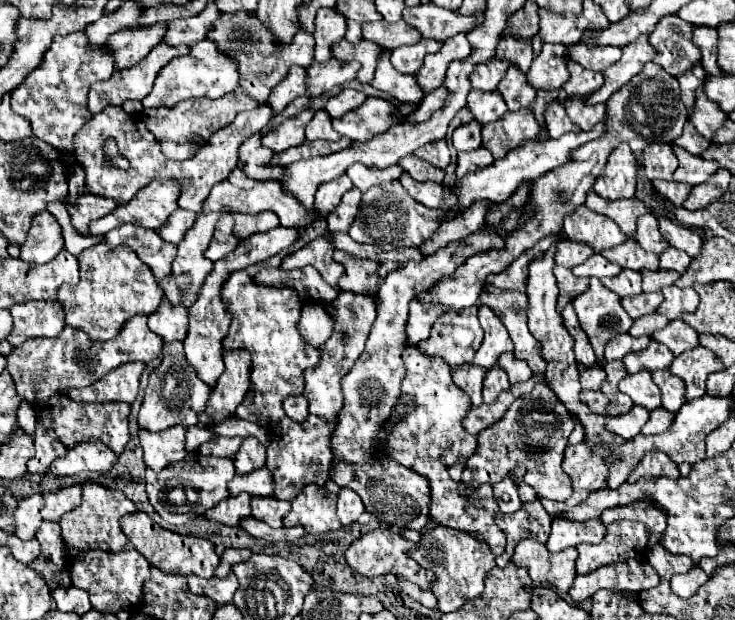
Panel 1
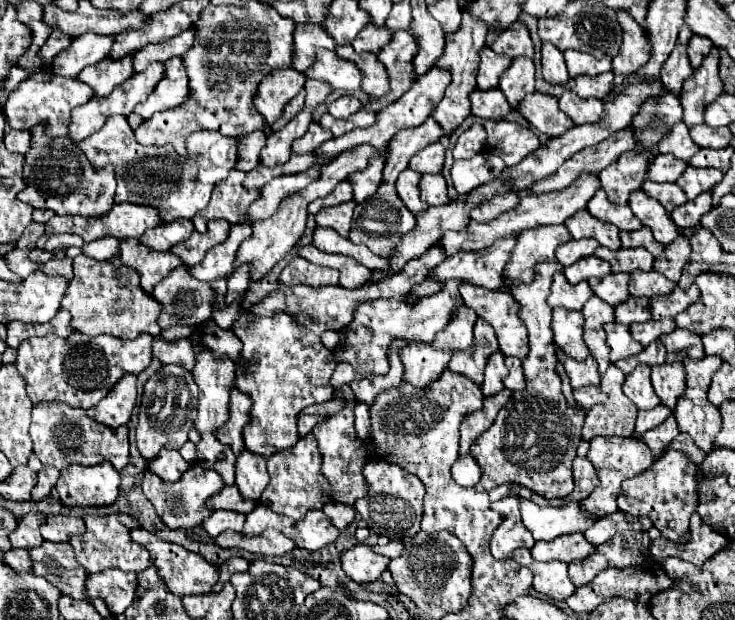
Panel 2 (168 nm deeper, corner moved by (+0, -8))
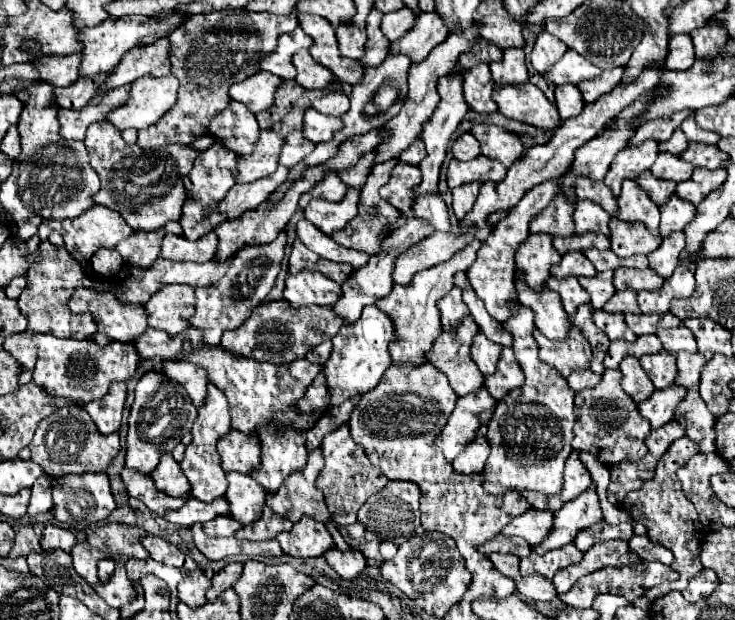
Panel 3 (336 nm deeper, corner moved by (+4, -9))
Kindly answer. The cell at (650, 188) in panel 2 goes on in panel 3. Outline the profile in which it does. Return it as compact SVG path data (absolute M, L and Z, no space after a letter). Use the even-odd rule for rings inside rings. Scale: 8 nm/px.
M645 171L641 177L637 177L637 183L649 193L649 197L661 205L667 201L667 197L675 191L675 183L669 183L669 181L661 181L657 179L655 175L651 175L651 171Z

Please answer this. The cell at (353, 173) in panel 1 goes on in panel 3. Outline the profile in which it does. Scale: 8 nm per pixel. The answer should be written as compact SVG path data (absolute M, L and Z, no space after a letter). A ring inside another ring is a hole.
M371 151L371 153L363 155L357 165L349 167L349 171L339 171L337 175L343 179L345 185L355 187L355 189L361 189L365 185L365 179L369 175L369 169L373 167L373 159L375 159L375 153Z

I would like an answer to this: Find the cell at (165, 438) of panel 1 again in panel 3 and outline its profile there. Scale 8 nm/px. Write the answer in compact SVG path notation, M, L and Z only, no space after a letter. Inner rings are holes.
M163 453L159 459L159 465L153 469L151 473L155 487L159 491L165 491L171 497L181 497L191 493L191 485L187 481L187 477L183 475L181 467L177 461L173 461L171 453Z

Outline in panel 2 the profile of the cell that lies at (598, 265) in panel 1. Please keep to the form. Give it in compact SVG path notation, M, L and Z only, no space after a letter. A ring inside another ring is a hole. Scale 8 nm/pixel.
M587 256L587 258L581 258L579 262L575 262L573 266L565 268L563 270L565 278L571 282L571 284L577 284L581 280L589 280L593 276L605 276L605 274L611 274L611 266L595 256Z

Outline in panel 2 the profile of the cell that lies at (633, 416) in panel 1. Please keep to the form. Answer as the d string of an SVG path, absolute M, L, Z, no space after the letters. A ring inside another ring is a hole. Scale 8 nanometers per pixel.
M657 406L657 408L653 408L653 410L641 410L639 412L639 416L637 416L637 426L635 426L635 438L639 438L641 434L645 434L647 430L651 430L651 428L655 428L655 426L659 426L667 416L671 414L671 410L667 410L665 406Z

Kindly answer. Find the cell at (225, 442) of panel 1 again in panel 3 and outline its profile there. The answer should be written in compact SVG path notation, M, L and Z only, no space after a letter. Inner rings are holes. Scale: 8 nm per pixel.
M209 385L209 391L207 391L207 401L205 405L199 409L199 417L191 429L193 433L193 443L187 445L187 451L185 451L185 459L179 463L185 477L189 479L191 483L191 495L195 499L201 499L205 503L209 501L215 501L217 497L223 497L225 495L225 487L227 487L227 479L225 479L225 473L221 471L221 461L217 457L217 439L221 439L221 435L227 435L231 431L231 417L229 417L229 405L227 405L227 399L225 395L215 387L215 385Z

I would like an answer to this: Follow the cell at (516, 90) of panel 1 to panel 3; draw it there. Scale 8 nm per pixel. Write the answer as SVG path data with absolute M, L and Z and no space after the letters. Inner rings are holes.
M511 47L509 51L503 51L503 59L497 63L491 63L491 73L495 83L509 85L509 83L525 83L529 79L527 67L525 67L525 53L523 49Z

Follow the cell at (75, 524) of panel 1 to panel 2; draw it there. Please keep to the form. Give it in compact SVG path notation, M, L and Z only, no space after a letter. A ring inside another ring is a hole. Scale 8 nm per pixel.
M107 514L107 516L85 516L85 534L69 538L77 562L89 572L103 572L107 568L119 568L125 572L141 572L149 566L149 552L129 538L131 528L139 526L135 518L127 514Z

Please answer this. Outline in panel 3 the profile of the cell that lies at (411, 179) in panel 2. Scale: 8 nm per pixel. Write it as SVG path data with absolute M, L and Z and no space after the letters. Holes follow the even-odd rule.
M397 161L391 171L391 179L381 189L381 197L397 207L405 217L413 215L413 187L421 183L419 167L409 167L407 163Z

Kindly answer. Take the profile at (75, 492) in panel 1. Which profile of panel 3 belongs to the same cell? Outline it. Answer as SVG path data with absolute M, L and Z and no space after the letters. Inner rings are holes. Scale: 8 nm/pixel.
M47 525L43 531L43 539L41 539L41 547L45 551L53 551L53 549L63 549L63 551L71 551L71 547L77 541L85 539L85 533L77 533L77 531L69 531L69 529L61 529L55 525Z

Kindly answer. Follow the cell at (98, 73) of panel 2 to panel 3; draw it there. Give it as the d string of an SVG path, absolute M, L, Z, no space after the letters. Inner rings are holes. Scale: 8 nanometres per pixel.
M97 75L93 81L89 77L81 77L69 87L61 87L53 93L53 101L59 109L81 109L97 95L97 87L105 81L107 75Z

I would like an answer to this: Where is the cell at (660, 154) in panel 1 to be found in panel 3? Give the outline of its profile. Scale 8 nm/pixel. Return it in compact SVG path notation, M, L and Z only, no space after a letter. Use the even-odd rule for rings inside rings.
M659 153L657 161L651 167L653 175L659 179L671 179L675 183L681 183L685 179L689 179L689 175L693 173L693 165L685 163L683 159L669 155L669 153Z

